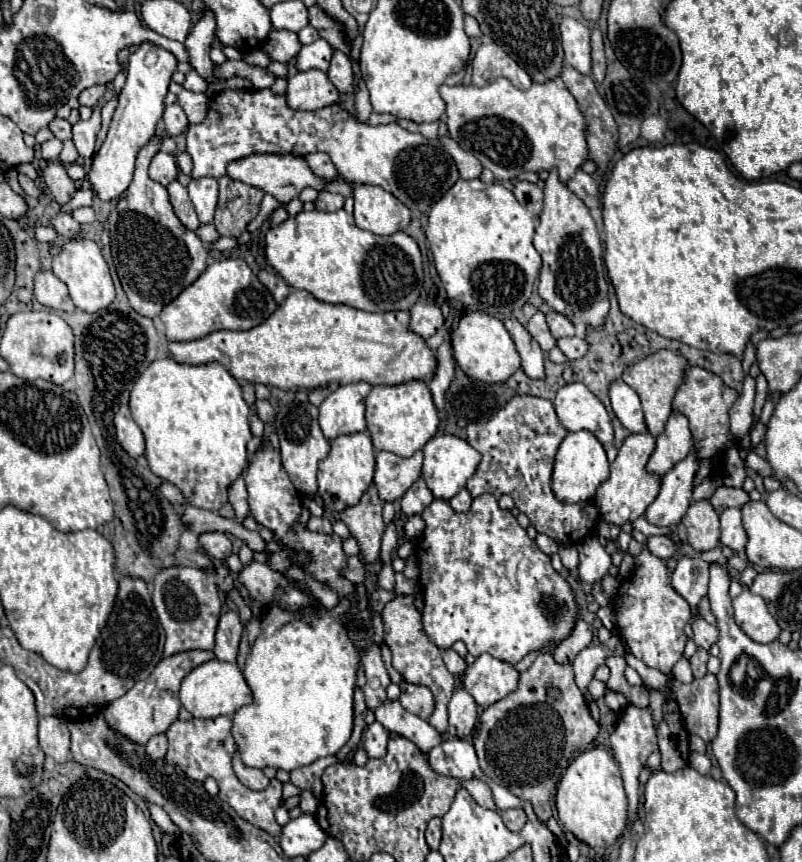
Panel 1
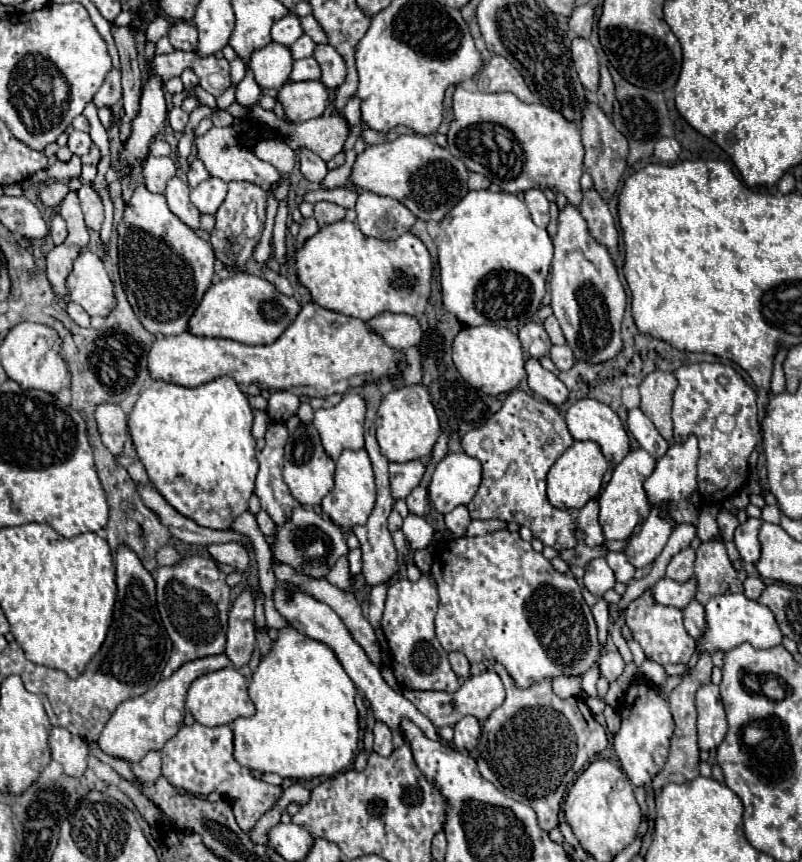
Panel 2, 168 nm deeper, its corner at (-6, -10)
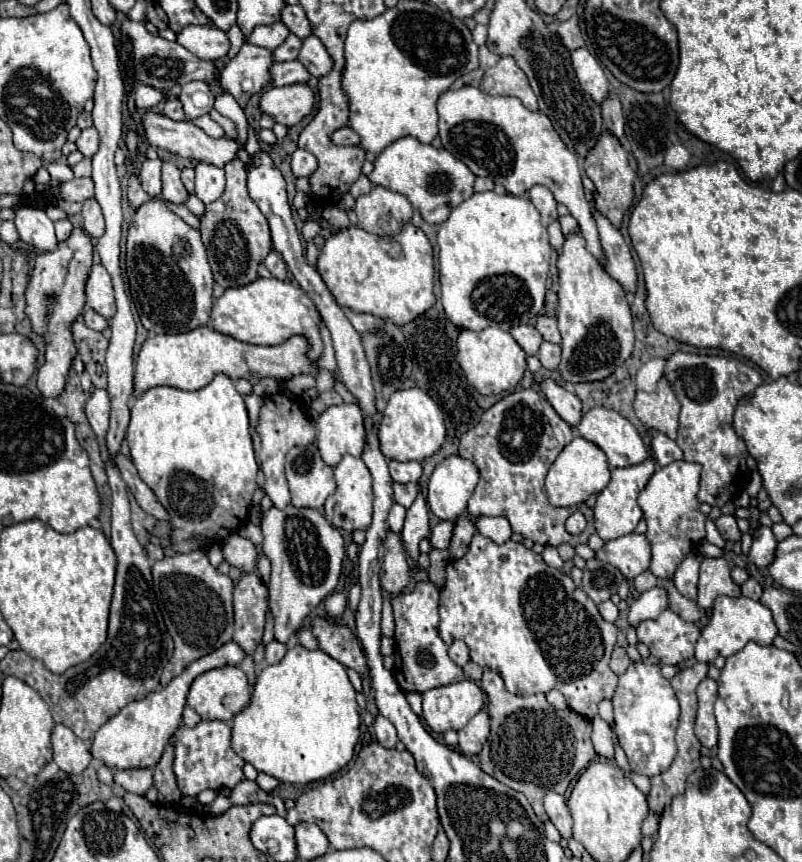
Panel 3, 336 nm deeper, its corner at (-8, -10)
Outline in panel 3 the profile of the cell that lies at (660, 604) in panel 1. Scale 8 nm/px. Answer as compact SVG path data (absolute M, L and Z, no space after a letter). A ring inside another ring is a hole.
M666 609L658 619L638 623L636 635L660 663L678 665L694 657L694 643L700 637L700 627L682 621L674 611Z

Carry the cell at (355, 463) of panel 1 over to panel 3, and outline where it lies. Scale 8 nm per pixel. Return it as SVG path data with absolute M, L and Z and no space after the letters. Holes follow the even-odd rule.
M344 455L344 459L334 467L334 475L336 475L338 489L332 495L332 499L328 499L326 517L330 517L332 525L338 529L348 529L348 531L366 529L372 521L372 503L374 503L372 475L370 475L366 463L362 461L362 457Z

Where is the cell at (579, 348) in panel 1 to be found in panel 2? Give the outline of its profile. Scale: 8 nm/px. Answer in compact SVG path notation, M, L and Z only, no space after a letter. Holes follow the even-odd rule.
M552 345L550 359L554 361L558 371L568 371L574 365L574 355L570 355L570 347L566 345Z

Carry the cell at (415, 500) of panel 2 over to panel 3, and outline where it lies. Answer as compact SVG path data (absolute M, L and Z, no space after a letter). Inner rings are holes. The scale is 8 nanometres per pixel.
M394 483L394 501L400 503L402 507L406 507L406 509L414 503L416 493L418 493L418 485L416 483L408 483L408 485Z

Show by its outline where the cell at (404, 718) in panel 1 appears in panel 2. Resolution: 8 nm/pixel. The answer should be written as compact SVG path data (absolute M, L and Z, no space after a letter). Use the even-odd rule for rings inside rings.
M278 587L276 593L274 593L274 605L276 605L278 613L280 613L296 631L304 633L306 637L310 637L310 639L314 639L314 641L320 641L320 643L328 645L328 647L334 651L334 655L336 655L338 661L342 663L342 667L344 667L344 671L348 673L348 677L354 681L354 685L356 685L356 687L364 693L364 697L370 701L370 707L372 707L374 717L376 717L378 721L384 721L392 731L398 731L400 721L402 721L404 717L408 717L408 719L412 719L412 721L424 731L426 737L438 739L438 731L434 729L434 725L430 723L430 719L428 719L426 715L422 715L422 713L416 709L416 705L414 705L412 701L408 701L404 695L398 695L394 689L388 687L388 683L386 683L386 681L382 679L382 675L380 675L380 667L376 667L376 665L370 661L370 657L366 655L366 651L354 641L354 637L350 635L348 627L344 625L344 621L340 619L340 615L338 615L332 607L328 607L326 603L314 599L312 595L308 595L308 593L304 593L304 591L300 591L298 595L294 595L294 599L290 599L290 603L286 603L286 595L282 595L282 587Z

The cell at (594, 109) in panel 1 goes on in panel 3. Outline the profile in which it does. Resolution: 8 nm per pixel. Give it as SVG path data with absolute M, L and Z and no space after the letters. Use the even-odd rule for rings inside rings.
M604 131L600 133L600 139L596 139L596 147L592 147L592 151L588 151L588 155L584 157L584 171L594 181L594 207L602 211L616 227L620 227L622 215L628 211L634 195L632 183L636 177L636 159L620 145L620 141L610 131Z

